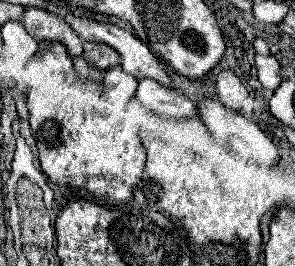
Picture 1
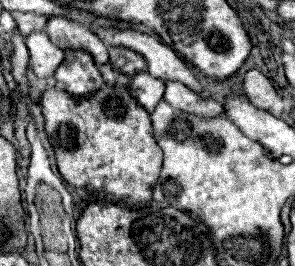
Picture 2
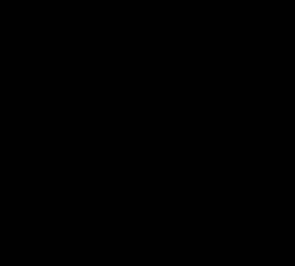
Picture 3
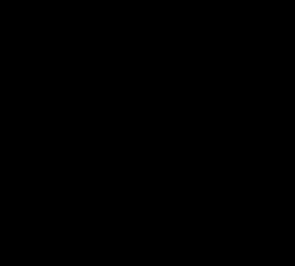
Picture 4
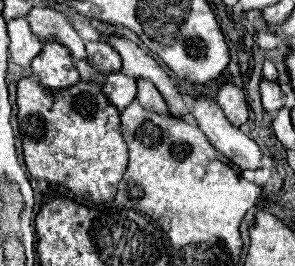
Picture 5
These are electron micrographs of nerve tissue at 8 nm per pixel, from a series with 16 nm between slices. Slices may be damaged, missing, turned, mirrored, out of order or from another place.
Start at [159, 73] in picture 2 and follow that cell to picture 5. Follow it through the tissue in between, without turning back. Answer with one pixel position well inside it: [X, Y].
[137, 64]

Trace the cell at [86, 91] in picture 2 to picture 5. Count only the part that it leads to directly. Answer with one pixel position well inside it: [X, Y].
[55, 67]

